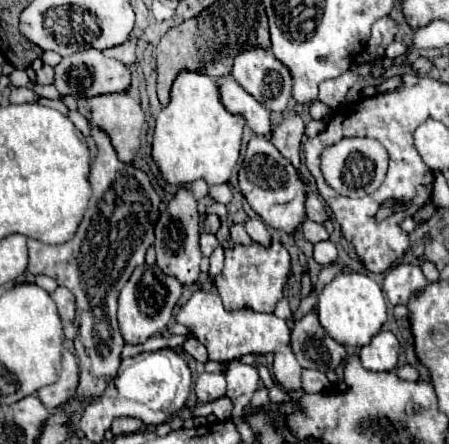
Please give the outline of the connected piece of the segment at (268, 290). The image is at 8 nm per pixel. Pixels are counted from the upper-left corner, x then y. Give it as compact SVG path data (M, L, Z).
M272 242L270 248L262 244L234 246L226 250L226 262L222 272L214 278L222 302L228 310L250 308L256 312L274 312L278 300L282 298L282 288L290 276L290 256L280 242Z

